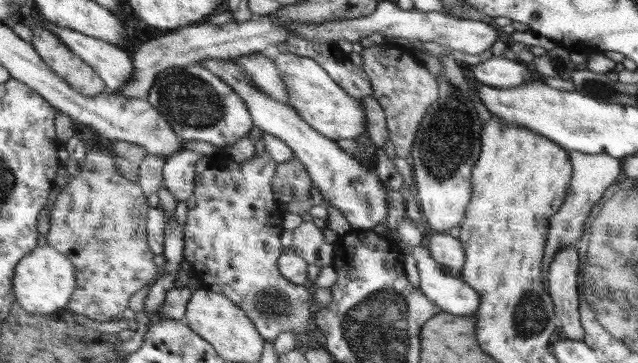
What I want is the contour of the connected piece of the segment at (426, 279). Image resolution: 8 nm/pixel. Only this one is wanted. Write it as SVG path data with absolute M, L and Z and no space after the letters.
M425 249L415 251L415 260L420 275L419 289L422 289L435 305L457 316L478 311L482 297L474 286L467 284L462 277L449 274Z

